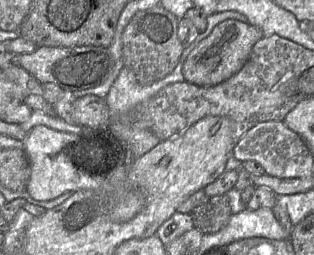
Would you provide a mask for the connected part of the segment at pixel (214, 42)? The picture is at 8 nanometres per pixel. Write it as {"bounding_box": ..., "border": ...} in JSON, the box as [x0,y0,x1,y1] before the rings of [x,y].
{"bounding_box":[182,19,262,86],"border":[[[227,19],[218,23],[186,58],[182,68],[185,81],[198,86],[214,86],[229,79],[244,66],[253,46],[262,37],[262,31],[249,22]]]}

